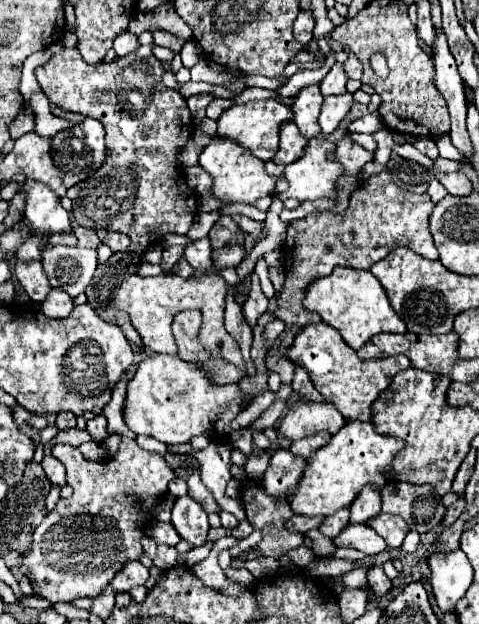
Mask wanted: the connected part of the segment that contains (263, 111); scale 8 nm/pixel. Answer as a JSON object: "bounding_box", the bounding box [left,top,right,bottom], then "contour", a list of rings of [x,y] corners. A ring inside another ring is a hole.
{"bounding_box":[218,98,292,160],"contour":[[[274,98],[268,100],[254,100],[242,106],[232,106],[228,108],[220,120],[218,120],[218,134],[220,138],[230,138],[240,142],[244,148],[248,148],[254,156],[260,160],[272,160],[278,152],[278,140],[280,140],[280,124],[292,122],[292,110],[280,104]]]}

